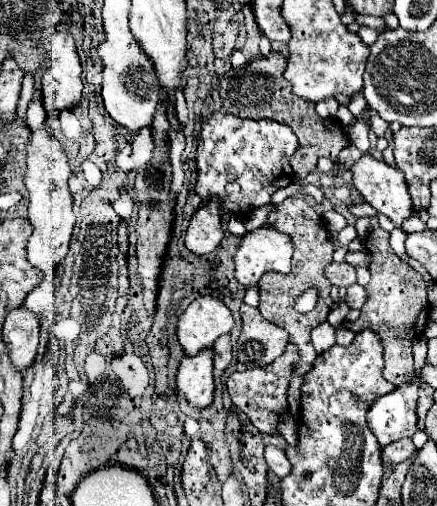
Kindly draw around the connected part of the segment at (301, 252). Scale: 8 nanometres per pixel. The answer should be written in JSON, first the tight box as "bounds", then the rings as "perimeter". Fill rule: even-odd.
{"bounds":[259,197,333,421],"perimeter":[[[289,197],[283,203],[275,205],[275,211],[269,213],[267,225],[291,235],[293,245],[295,245],[295,255],[293,255],[293,269],[287,275],[281,273],[265,273],[259,281],[259,311],[265,319],[269,319],[271,323],[283,327],[289,333],[289,339],[299,345],[299,373],[295,373],[293,381],[291,381],[291,389],[289,389],[289,411],[291,417],[295,421],[299,421],[299,411],[301,411],[301,387],[303,387],[303,377],[311,371],[313,361],[317,359],[317,351],[311,345],[311,331],[313,327],[321,325],[323,321],[327,321],[327,313],[333,303],[331,299],[331,281],[325,277],[325,267],[333,263],[333,243],[329,239],[327,227],[323,223],[323,219],[317,215],[317,211],[301,197]],[[317,287],[319,291],[319,299],[317,299],[317,307],[309,313],[299,313],[295,309],[295,301],[299,295],[303,295],[303,291]]]}

